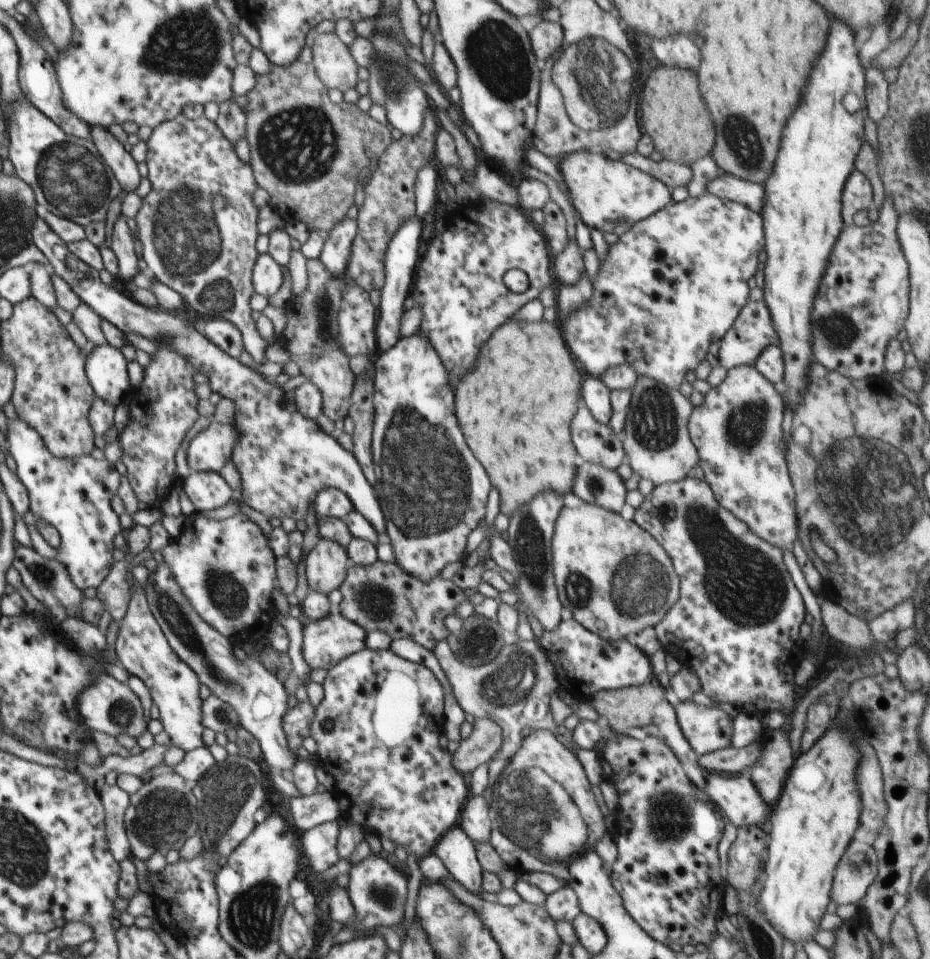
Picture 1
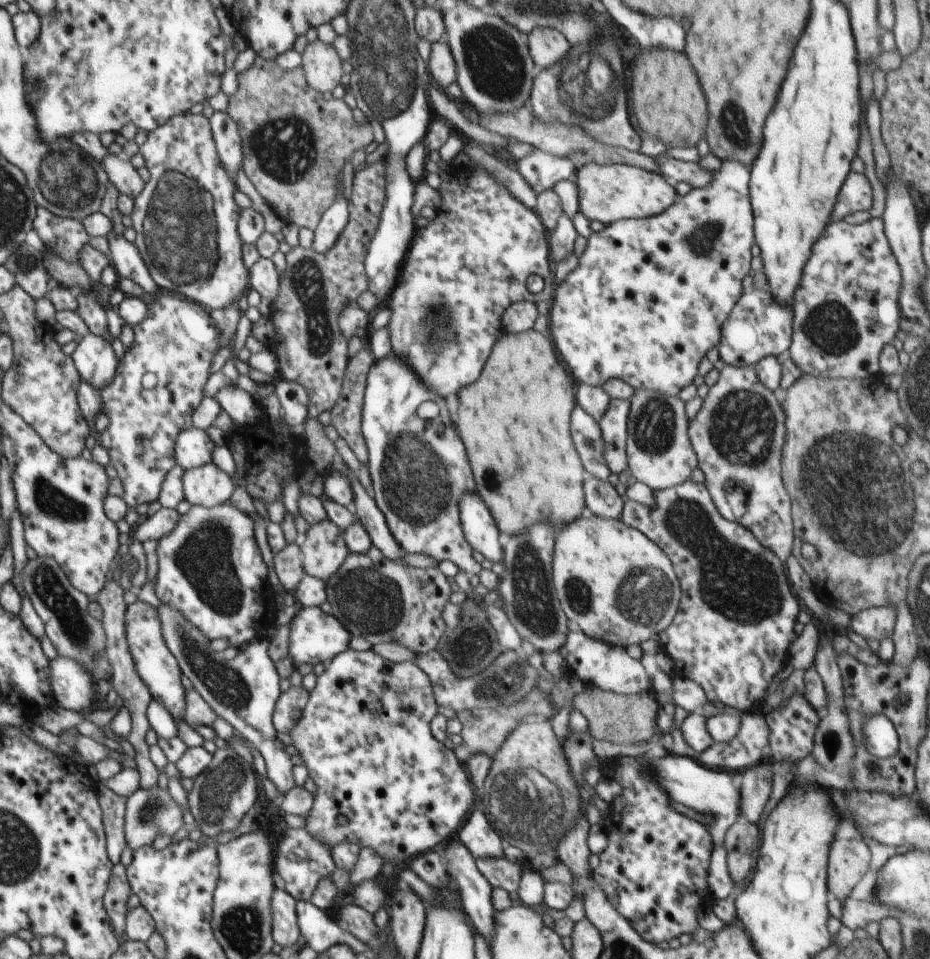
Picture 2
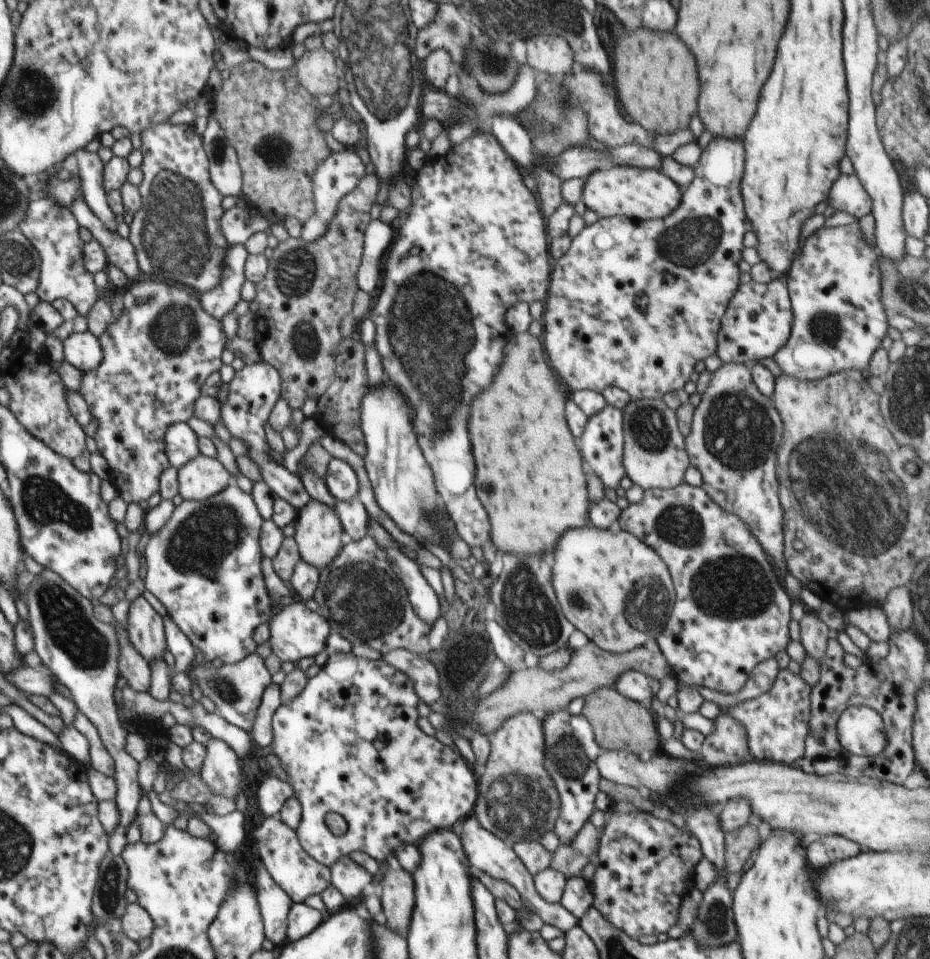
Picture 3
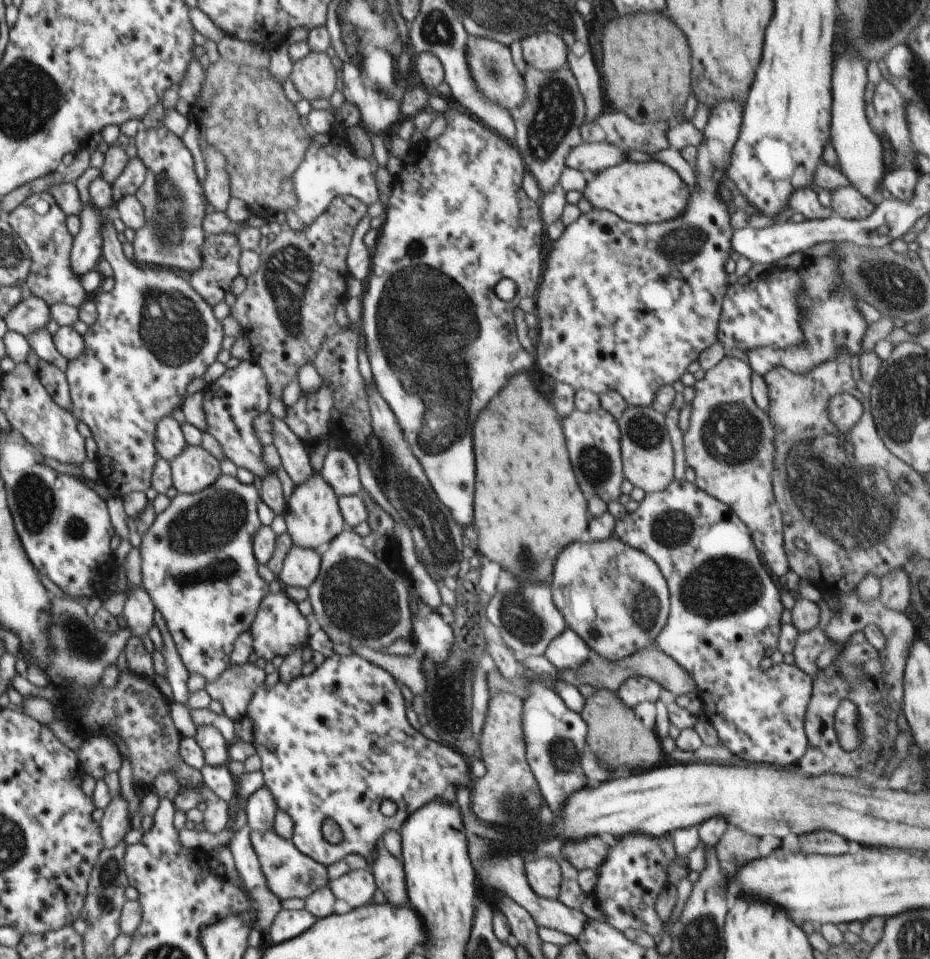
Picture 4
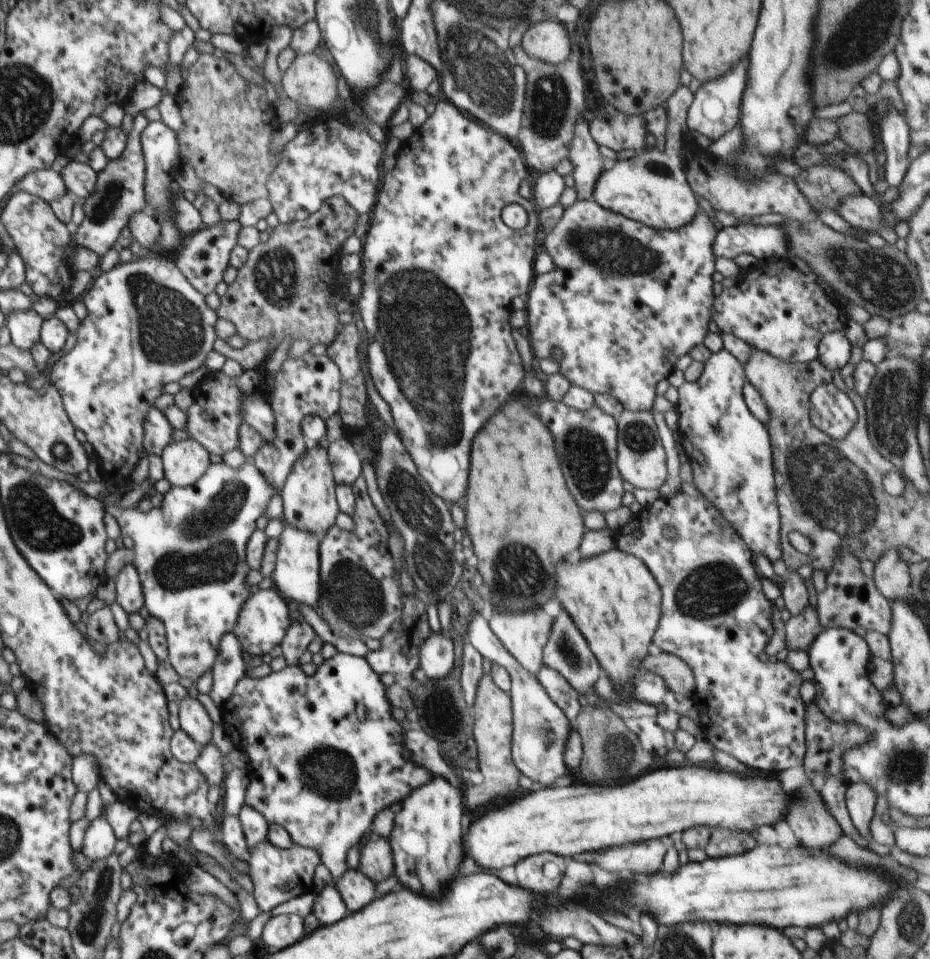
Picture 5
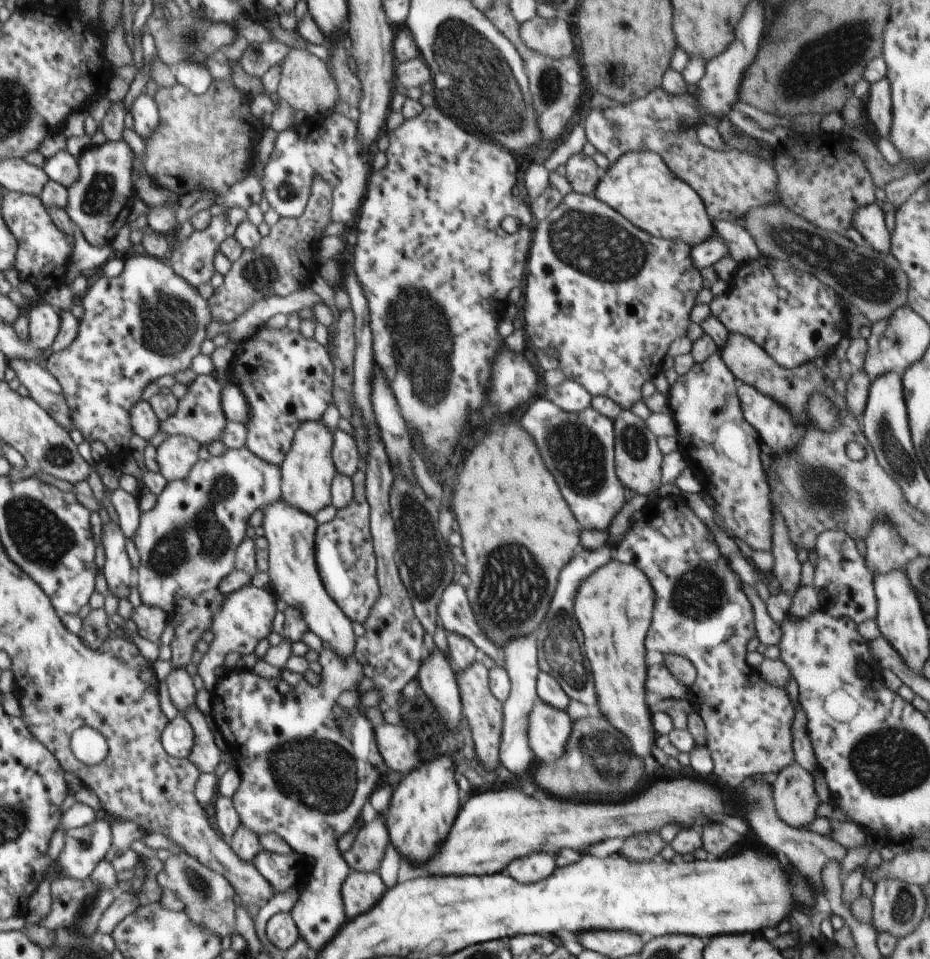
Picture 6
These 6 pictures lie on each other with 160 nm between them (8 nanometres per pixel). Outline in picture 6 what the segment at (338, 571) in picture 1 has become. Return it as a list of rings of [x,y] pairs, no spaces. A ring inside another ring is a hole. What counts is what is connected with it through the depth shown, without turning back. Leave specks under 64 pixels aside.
[[[306,421],[295,432],[293,443],[287,452],[281,470],[281,498],[290,506],[315,516],[331,504],[331,484],[337,475],[332,456],[333,434],[320,421]]]

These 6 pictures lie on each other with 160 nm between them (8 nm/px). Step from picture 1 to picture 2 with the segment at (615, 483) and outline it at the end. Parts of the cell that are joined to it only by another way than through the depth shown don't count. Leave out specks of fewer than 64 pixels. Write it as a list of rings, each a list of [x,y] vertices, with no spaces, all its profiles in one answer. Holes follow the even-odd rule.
[[[585,472],[583,493],[585,506],[593,515],[609,519],[620,518],[623,511],[622,497],[616,491],[615,485],[610,483],[608,479],[600,480]]]

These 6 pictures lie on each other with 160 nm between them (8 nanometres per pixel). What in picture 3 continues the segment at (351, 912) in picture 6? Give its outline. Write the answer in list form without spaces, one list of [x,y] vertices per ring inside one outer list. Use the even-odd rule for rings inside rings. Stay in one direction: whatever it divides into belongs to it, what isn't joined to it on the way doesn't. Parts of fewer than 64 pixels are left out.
[[[340,858],[329,867],[331,871],[331,885],[340,890],[346,902],[358,896],[363,896],[364,888],[373,882],[370,875],[362,866],[358,866],[348,858]]]

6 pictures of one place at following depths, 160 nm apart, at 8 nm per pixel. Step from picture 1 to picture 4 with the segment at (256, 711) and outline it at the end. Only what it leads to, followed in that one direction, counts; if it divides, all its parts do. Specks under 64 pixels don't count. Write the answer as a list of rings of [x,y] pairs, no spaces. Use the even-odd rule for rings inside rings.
[[[254,664],[229,666],[218,680],[207,682],[205,690],[224,708],[223,714],[236,722],[245,717],[256,688],[265,684],[266,676],[265,671]],[[266,786],[256,790],[248,798],[245,814],[251,832],[266,832],[273,829],[277,808],[274,796]]]

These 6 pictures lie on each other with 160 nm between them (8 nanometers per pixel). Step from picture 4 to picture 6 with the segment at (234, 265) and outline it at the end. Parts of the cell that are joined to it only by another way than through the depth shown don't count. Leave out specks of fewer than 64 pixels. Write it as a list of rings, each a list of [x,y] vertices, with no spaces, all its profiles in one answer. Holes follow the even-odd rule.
[[[238,207],[227,208],[227,211],[223,214],[213,216],[207,229],[201,231],[195,230],[190,236],[180,239],[172,247],[172,252],[167,257],[172,270],[196,288],[200,285],[210,283],[210,278],[215,273],[214,257],[216,253],[220,252],[220,245],[226,238],[232,237],[238,225],[246,220],[248,220],[247,212]]]

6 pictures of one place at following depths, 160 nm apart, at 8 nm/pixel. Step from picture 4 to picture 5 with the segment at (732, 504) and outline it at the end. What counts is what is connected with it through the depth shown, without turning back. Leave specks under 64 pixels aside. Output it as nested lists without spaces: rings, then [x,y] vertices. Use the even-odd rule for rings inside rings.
[[[726,350],[712,353],[710,358],[703,365],[702,376],[696,382],[684,382],[679,387],[679,401],[676,404],[677,410],[680,413],[679,423],[677,431],[679,437],[677,444],[681,445],[685,454],[687,455],[688,462],[693,468],[693,483],[700,490],[704,497],[706,497],[720,512],[724,519],[727,520],[733,527],[736,533],[738,533],[742,540],[746,543],[748,549],[756,554],[762,554],[770,560],[771,563],[780,560],[783,557],[783,550],[781,549],[781,514],[777,505],[777,486],[775,485],[775,468],[773,467],[773,452],[771,440],[767,425],[760,422],[747,407],[745,398],[743,397],[743,386],[746,384],[746,378],[744,365],[731,353]]]

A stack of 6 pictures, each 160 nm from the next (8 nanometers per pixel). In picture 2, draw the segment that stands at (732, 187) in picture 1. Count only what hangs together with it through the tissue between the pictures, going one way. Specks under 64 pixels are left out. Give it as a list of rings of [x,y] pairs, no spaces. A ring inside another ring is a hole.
[[[666,155],[654,157],[660,174],[672,183],[686,182],[692,189],[706,188],[713,181],[713,172],[702,169],[697,162],[679,161]]]

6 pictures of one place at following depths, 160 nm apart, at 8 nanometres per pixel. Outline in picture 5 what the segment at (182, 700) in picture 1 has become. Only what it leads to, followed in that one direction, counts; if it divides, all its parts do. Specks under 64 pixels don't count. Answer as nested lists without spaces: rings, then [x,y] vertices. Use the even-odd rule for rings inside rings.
[[[126,565],[119,575],[114,579],[116,582],[117,603],[127,612],[134,614],[140,612],[140,608],[145,606],[144,593],[136,567]]]

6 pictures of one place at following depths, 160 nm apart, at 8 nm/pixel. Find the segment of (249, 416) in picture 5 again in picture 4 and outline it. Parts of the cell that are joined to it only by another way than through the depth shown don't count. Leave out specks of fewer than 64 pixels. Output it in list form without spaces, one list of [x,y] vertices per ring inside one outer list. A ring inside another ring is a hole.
[[[275,417],[272,418],[272,438],[282,460],[282,467],[294,485],[306,482],[314,474],[306,445],[299,441],[284,421]]]

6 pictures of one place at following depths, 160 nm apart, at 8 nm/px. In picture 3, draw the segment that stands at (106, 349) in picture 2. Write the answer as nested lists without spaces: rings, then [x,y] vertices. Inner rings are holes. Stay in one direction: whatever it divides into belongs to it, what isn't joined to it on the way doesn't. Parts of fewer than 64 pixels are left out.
[[[88,331],[70,334],[62,340],[62,344],[65,362],[72,364],[82,373],[95,370],[104,360],[102,346],[98,344],[98,337]]]

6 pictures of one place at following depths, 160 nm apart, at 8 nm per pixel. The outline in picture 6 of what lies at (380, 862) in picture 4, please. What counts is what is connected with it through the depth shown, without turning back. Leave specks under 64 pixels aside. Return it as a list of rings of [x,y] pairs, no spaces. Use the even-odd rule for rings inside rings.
[[[377,815],[373,822],[358,830],[350,850],[343,854],[352,871],[372,873],[384,858],[389,843],[389,832],[384,816]]]

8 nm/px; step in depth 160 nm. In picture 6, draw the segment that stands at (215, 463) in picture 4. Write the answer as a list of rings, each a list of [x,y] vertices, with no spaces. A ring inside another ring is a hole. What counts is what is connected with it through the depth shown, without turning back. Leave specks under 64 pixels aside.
[[[170,435],[157,448],[159,472],[167,482],[182,480],[200,460],[198,450],[201,444],[186,435]]]

